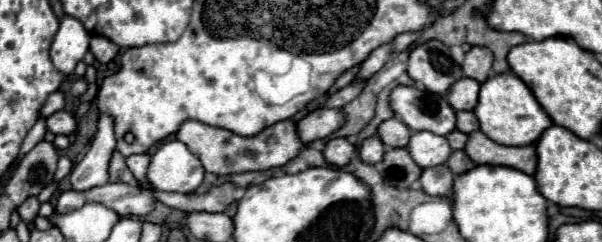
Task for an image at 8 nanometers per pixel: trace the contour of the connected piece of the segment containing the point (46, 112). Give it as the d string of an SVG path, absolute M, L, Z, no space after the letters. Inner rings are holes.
M54 92L52 96L48 96L44 106L40 108L40 116L48 118L50 114L54 114L54 112L58 112L62 108L64 108L64 96L62 96L62 92Z

